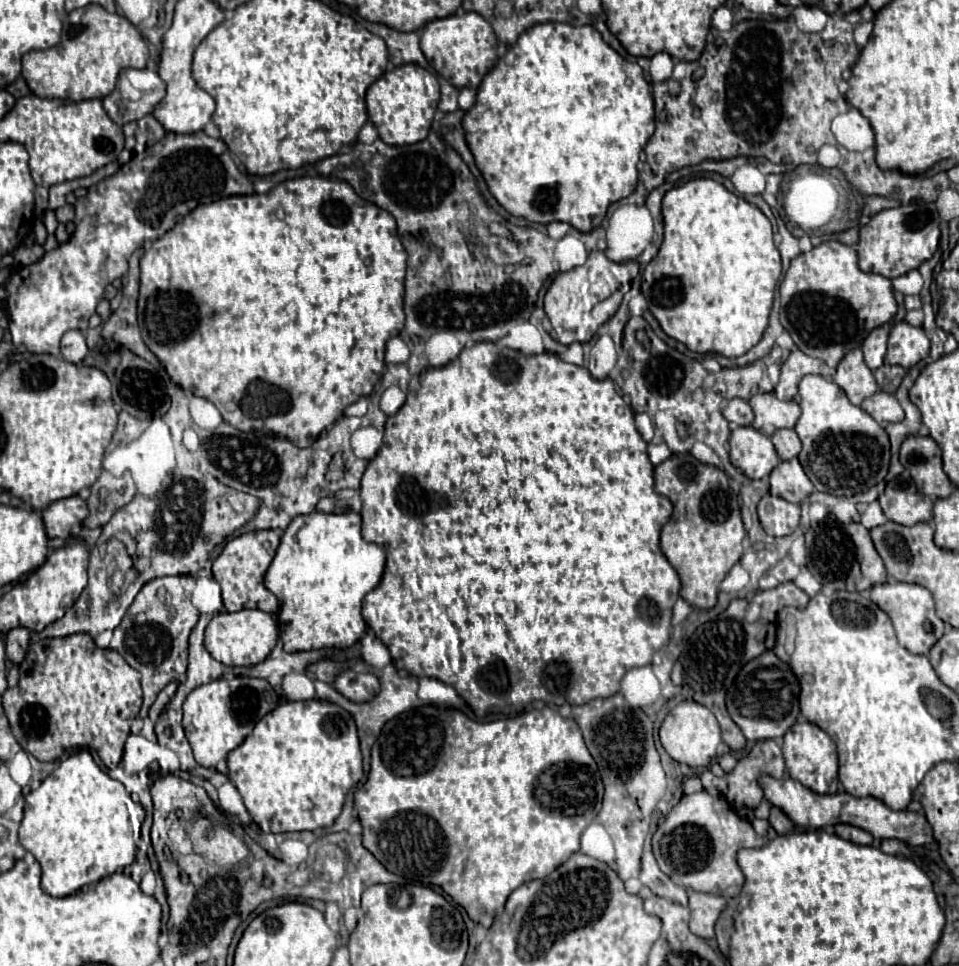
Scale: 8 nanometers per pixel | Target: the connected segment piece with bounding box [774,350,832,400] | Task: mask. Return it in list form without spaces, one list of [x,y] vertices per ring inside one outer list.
[[[794,350],[790,352],[788,360],[782,364],[782,374],[780,374],[780,382],[774,390],[774,394],[780,400],[792,400],[798,392],[798,384],[806,374],[820,374],[824,378],[832,376],[832,368],[828,368],[822,360],[812,358],[808,354],[804,354],[802,350]]]

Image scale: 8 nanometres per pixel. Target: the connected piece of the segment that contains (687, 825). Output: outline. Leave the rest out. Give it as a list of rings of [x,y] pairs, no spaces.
[[[706,790],[684,794],[678,804],[664,816],[652,836],[652,850],[660,870],[670,880],[708,894],[734,898],[740,894],[744,874],[738,872],[738,848],[758,848],[766,840],[758,836],[752,824],[742,818],[724,796],[712,796]]]

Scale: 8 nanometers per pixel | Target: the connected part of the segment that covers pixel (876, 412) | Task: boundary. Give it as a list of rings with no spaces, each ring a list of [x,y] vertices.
[[[882,390],[866,398],[860,408],[866,410],[876,422],[900,422],[904,418],[904,410],[900,408],[896,396]]]

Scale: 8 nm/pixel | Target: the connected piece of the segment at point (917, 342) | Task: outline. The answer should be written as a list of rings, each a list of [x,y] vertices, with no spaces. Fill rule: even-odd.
[[[896,322],[888,338],[888,364],[898,364],[902,368],[912,368],[922,358],[928,356],[930,340],[922,328],[910,326],[908,322]]]

